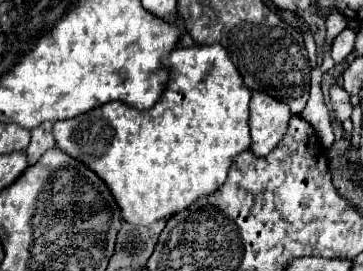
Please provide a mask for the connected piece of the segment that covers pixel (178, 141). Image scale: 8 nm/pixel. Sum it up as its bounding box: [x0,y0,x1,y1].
[54,46,250,226]

